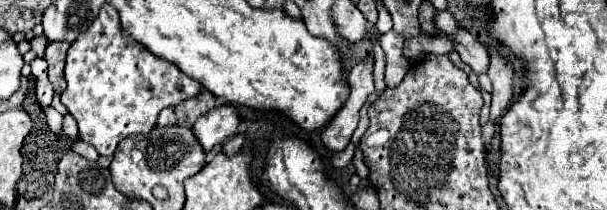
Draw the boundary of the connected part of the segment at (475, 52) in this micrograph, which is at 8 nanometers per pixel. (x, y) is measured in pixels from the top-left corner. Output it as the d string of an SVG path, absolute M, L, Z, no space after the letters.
M457 29L455 33L443 33L439 31L433 37L443 37L449 39L459 53L461 61L467 63L475 73L485 73L489 69L489 53L487 49L467 31L467 29Z

